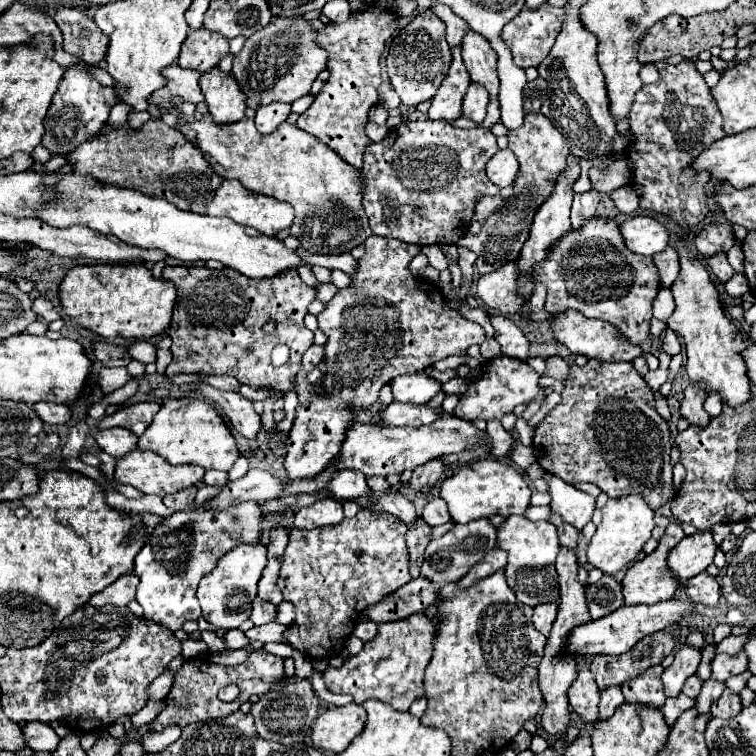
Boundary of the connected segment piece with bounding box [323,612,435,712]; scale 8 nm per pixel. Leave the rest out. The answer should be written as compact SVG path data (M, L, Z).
M421 612L403 620L379 624L377 636L365 642L363 650L355 656L347 656L341 668L329 666L323 672L323 680L333 694L351 694L357 704L369 698L379 698L391 704L399 712L407 712L409 706L425 696L423 674L433 654L435 626Z

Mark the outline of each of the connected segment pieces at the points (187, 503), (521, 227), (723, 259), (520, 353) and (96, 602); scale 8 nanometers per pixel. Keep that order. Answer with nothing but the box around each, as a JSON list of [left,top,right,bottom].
[[163,486,197,512],[457,112,569,274],[707,254,735,282],[491,316,529,360],[91,572,139,606]]

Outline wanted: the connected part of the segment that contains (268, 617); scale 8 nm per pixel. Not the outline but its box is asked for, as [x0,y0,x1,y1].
[251,598,277,626]

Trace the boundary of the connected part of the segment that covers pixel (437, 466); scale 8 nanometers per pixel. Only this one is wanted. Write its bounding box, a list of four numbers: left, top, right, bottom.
[409,458,445,490]

